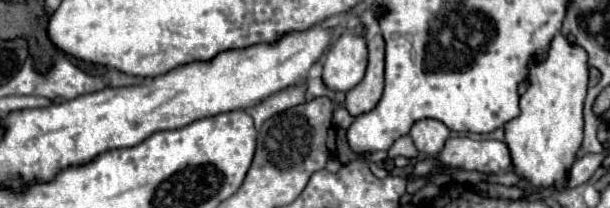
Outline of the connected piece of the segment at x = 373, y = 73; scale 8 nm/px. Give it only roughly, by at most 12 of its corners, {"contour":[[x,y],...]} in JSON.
{"contour":[[367,39],[369,65],[347,93],[345,109],[357,117],[383,93],[385,41]]}

